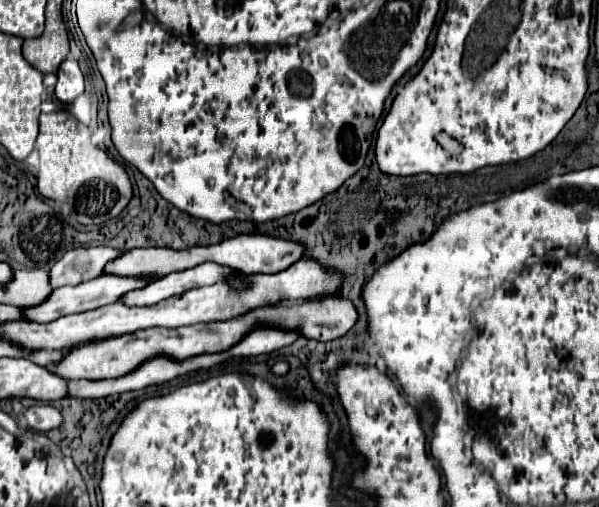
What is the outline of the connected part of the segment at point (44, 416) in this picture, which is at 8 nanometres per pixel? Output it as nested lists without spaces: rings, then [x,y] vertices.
[[[33,405],[23,413],[23,419],[33,431],[49,431],[61,425],[61,413],[51,405]]]

